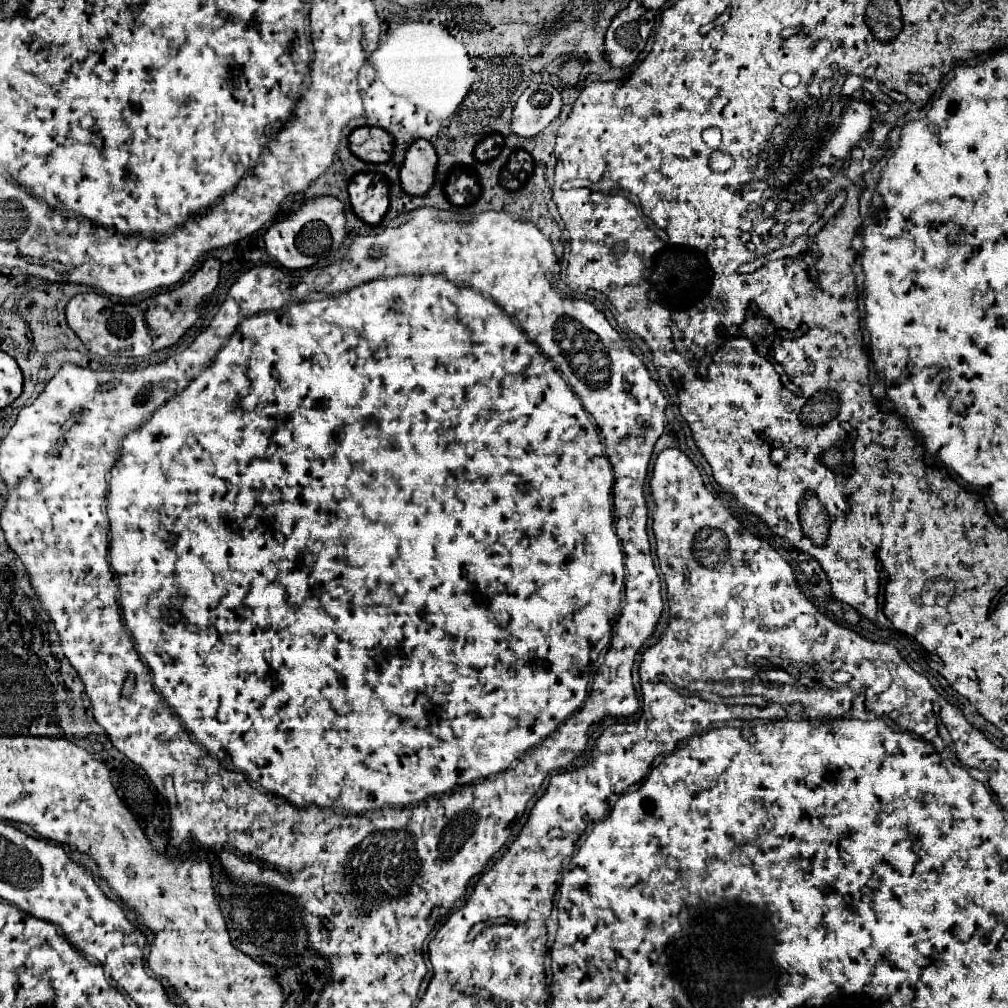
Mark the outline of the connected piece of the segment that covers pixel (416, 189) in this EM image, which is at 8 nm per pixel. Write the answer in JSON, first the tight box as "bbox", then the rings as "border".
{"bbox":[400,139,436,195],"border":[[[416,139],[408,149],[404,163],[400,165],[400,183],[408,195],[424,195],[434,183],[436,151],[424,141]]]}

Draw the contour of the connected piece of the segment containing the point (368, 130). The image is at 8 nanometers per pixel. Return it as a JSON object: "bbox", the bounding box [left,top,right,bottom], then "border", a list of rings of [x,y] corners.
{"bbox":[350,127,394,163],"border":[[[358,127],[350,133],[350,151],[366,163],[386,163],[392,157],[394,137],[380,127]]]}

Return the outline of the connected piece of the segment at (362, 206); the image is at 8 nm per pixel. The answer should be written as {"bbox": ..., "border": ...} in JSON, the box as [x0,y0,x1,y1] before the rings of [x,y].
{"bbox":[348,173,388,225],"border":[[[356,173],[348,185],[352,211],[368,225],[378,225],[388,211],[388,183],[382,173]]]}

